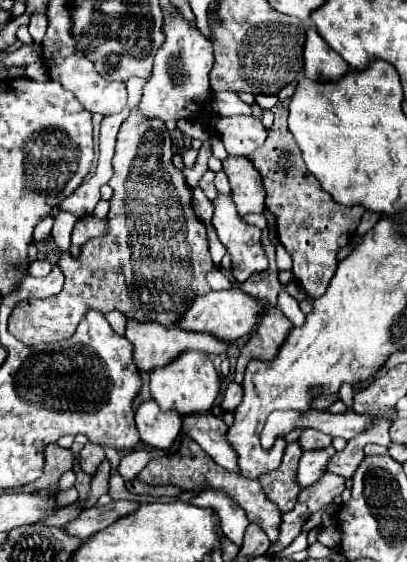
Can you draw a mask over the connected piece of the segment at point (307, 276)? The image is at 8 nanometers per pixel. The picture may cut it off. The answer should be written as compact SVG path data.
M286 108L274 110L274 124L268 130L266 142L258 150L254 150L248 160L254 168L258 168L262 176L268 208L276 216L278 240L284 244L294 260L294 278L306 288L312 298L318 298L322 296L322 292L326 292L338 264L336 254L342 246L350 242L352 230L358 228L364 208L346 208L342 204L336 204L330 194L320 188L318 180L314 180L314 174L306 170L302 152L294 142L292 132L288 130L286 118Z

